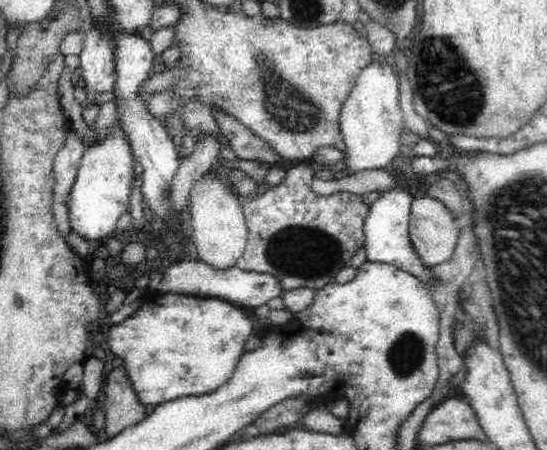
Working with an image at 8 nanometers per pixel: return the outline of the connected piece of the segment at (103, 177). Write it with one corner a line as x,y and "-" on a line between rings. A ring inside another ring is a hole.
117,117
118,124
112,127
104,138
98,137
90,145
84,147
81,163
77,173
77,180
73,185
71,194
67,197
69,207
70,225
76,233
80,233
86,241
107,239
112,233
116,233
116,223
122,215
130,212
130,195
133,186
134,161
132,148
125,136
123,125

